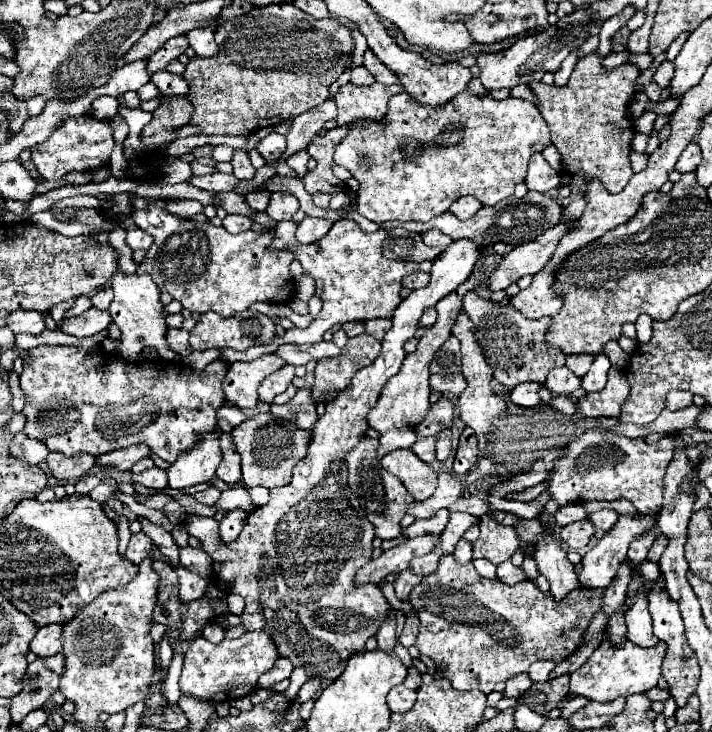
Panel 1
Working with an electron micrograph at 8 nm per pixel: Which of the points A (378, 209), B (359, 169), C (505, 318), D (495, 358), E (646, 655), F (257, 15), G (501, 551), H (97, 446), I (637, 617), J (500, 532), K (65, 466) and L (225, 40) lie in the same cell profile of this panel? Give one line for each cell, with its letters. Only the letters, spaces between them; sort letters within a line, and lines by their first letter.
A B
C D
E
F L
G J
H
I
K

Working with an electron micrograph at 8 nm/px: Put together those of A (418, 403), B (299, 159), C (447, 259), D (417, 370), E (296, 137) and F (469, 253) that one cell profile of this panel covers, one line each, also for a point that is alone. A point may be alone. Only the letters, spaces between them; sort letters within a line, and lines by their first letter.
A D
B
C F
E

